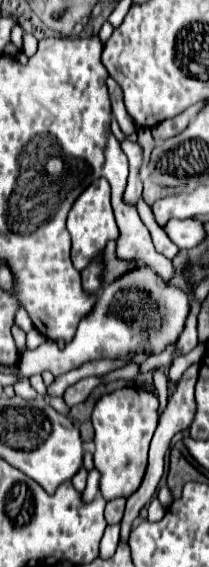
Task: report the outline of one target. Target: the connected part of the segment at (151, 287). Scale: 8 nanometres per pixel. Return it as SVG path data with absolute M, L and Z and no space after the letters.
M148 266L136 268L102 290L94 310L80 322L74 340L64 350L58 350L56 342L46 340L36 350L26 350L22 354L20 372L26 378L42 374L44 370L50 370L54 376L60 376L88 360L116 358L124 356L128 350L162 352L170 342L178 340L188 310L190 298L180 288L172 284L160 284L154 270Z

